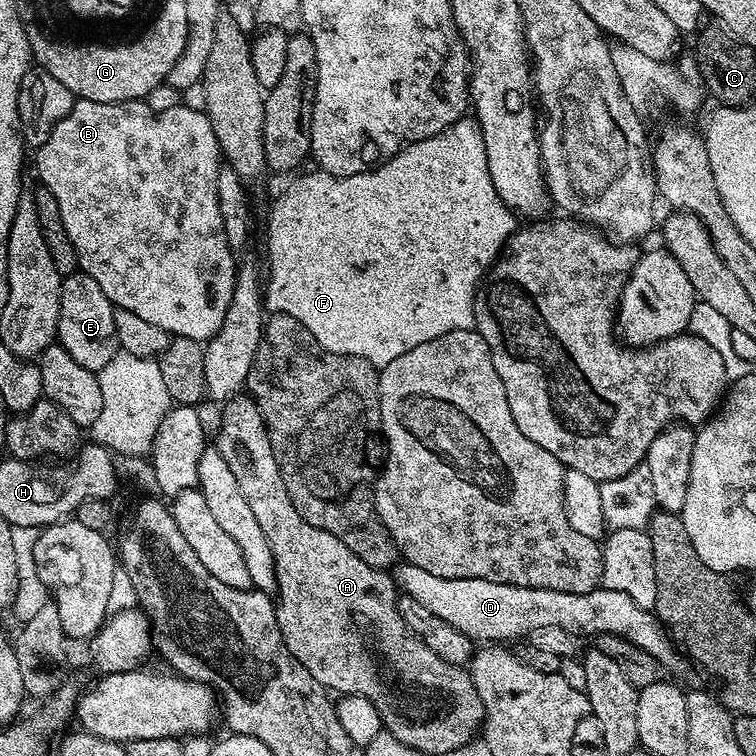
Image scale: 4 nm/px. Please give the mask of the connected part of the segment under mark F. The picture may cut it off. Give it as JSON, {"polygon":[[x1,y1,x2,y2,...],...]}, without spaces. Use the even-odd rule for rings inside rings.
{"polygon":[[475,119,459,120,430,138,415,140,401,148,391,160,385,160,369,172,332,176,323,170,315,171,305,176,297,175,297,180,273,202,272,213,268,216,268,256,272,259,268,274,266,270,266,308,269,313,290,314,290,318,298,318,298,322,302,322,302,326,306,326,306,330,310,330,326,350,343,356,366,358,366,362,377,366,394,362,394,358,406,354,406,350,442,338,442,334,450,334,450,330,477,327,478,317,474,314,474,306,478,303,476,287,479,284,481,287,486,273,503,253,512,233,517,231,518,223,512,209,504,205,496,193,488,169,486,142,482,142,482,130]]}

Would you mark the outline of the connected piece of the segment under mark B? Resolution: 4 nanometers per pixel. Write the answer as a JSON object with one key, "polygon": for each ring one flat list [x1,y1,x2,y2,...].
{"polygon":[[76,100,70,114,66,114,66,118,62,118,49,130,48,135,43,137,39,145,41,148,36,152,36,172,40,175,39,183,48,188,50,194,54,194,54,198,58,198,58,210,62,210,66,234,70,234,70,242,74,242,74,250,78,254,79,271,94,278,94,282,102,286,102,294,106,294,106,298,110,298,110,302,116,308,125,308,130,310,130,314,138,314,142,322,151,322,153,326,166,330,169,337,181,336,207,342,218,334,223,318,226,317,231,295,234,294,238,260,234,255,234,249,228,244,218,206,216,179,222,167,218,138,214,134,214,126,210,126,207,112,196,108,181,106,155,112,150,110,150,106,144,100,127,100,113,104]]}

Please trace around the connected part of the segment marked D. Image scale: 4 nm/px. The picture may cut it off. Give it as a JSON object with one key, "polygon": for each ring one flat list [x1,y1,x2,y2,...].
{"polygon":[[407,562,401,565,394,576,399,589,474,642,504,644,506,640,523,639,541,627,557,626,570,633,576,628,576,594,572,591,514,586,480,578,442,578]]}

